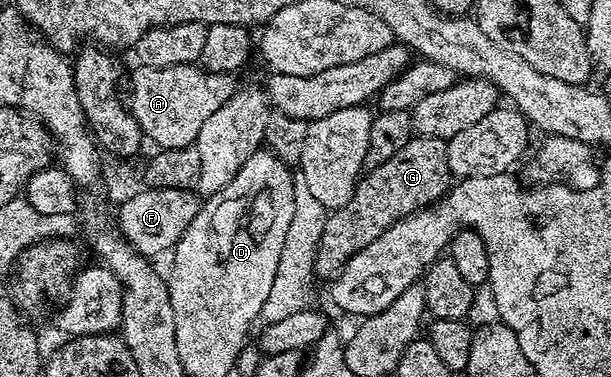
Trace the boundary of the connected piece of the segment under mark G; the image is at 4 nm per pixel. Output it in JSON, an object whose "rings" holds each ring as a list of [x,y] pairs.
{"rings":[[[416,134],[410,142],[406,142],[406,146],[402,146],[402,150],[398,150],[398,154],[394,154],[394,158],[382,162],[382,166],[367,169],[356,181],[356,189],[352,192],[350,202],[346,202],[346,206],[328,212],[328,221],[322,230],[322,238],[318,242],[316,251],[315,275],[319,279],[321,276],[325,282],[331,281],[353,254],[370,246],[374,238],[386,234],[386,230],[390,230],[394,222],[406,218],[412,212],[428,207],[429,204],[435,204],[437,200],[444,197],[454,180],[446,158],[447,149],[447,140]]]}

